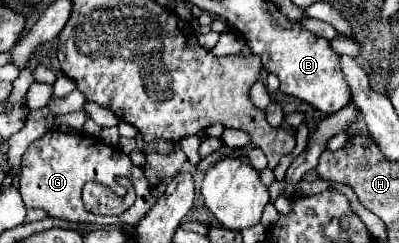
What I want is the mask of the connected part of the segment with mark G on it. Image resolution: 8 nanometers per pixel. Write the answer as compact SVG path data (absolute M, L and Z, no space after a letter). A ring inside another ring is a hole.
M49 130L43 138L35 140L23 154L19 190L25 208L41 208L51 218L65 218L71 222L87 222L97 226L137 226L137 222L153 206L153 192L149 190L145 172L139 166L135 166L127 154L119 154L117 148L103 144L99 138L87 134L65 134L59 130ZM121 178L131 180L137 192L137 200L127 212L123 212L121 216L97 216L85 210L81 200L81 188L85 182L97 180L113 188L119 196L125 196L127 188L121 184Z

